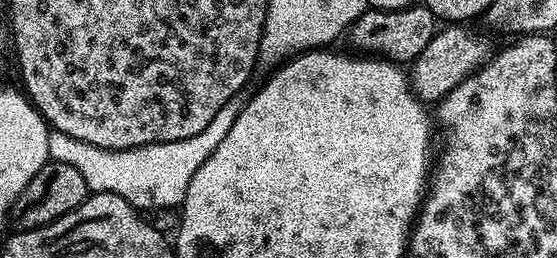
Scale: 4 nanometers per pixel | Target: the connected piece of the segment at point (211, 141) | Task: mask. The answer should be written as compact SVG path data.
M243 94L230 97L230 101L226 101L226 105L222 105L222 109L218 109L213 119L199 133L194 133L194 137L169 143L147 143L141 147L127 147L125 151L102 149L98 145L78 141L78 137L49 130L48 157L51 162L78 169L89 192L114 193L126 200L131 207L144 213L160 211L163 207L179 208L186 197L186 189L190 189L190 177L198 173L202 161L206 161L206 157L210 157L210 153L214 153L214 149L222 142L222 137L230 133L230 125L234 125L245 102Z

